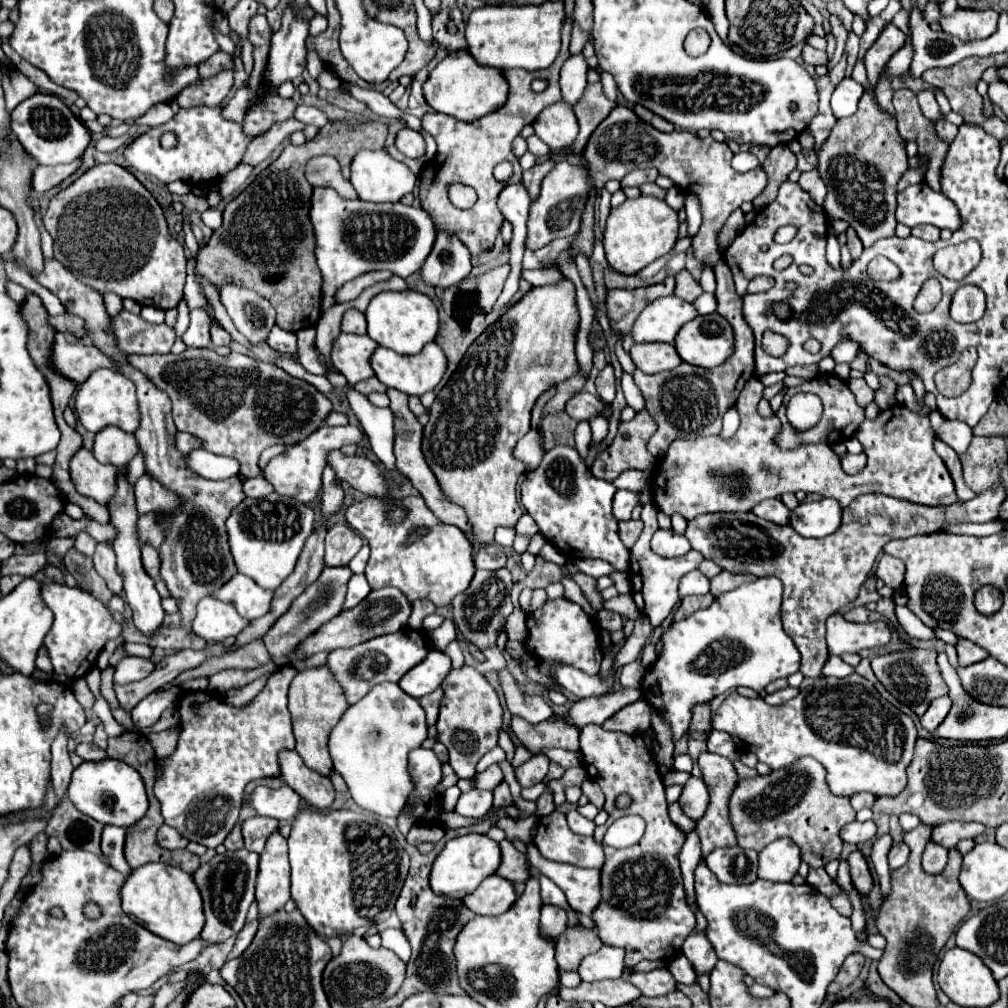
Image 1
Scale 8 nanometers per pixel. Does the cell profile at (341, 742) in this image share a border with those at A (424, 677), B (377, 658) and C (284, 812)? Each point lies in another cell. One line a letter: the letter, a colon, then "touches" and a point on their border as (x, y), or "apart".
A: touches (407, 692)
B: touches (371, 688)
C: apart

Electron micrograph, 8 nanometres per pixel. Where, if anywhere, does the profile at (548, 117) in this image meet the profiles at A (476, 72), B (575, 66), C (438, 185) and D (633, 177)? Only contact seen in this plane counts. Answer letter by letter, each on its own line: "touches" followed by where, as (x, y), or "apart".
A: apart
B: touches (566, 101)
C: touches (544, 108)
D: apart

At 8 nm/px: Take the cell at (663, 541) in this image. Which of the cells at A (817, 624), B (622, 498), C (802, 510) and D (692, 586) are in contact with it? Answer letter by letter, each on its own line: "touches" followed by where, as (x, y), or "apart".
A: touches (688, 541)
B: apart
C: apart
D: apart

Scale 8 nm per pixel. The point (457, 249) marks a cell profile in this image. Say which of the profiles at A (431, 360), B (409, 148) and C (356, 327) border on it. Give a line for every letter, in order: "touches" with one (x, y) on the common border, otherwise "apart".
A: apart
B: apart
C: apart

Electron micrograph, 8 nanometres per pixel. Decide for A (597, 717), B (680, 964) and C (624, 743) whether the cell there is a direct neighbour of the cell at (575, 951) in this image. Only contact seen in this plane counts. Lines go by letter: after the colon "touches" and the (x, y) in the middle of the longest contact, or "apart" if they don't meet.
A: apart
B: apart
C: touches (598, 937)

